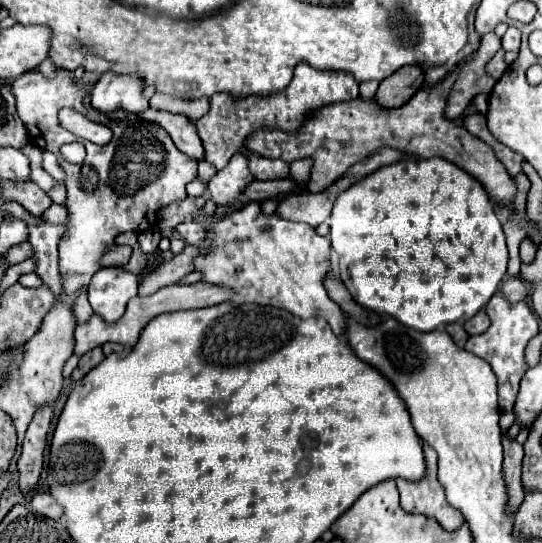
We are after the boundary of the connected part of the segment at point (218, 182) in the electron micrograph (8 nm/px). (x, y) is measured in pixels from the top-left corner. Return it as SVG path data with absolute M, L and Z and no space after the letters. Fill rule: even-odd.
M237 152L237 156L233 156L229 160L229 164L219 170L209 182L209 194L211 200L219 206L219 204L233 204L235 198L243 192L243 188L253 180L249 168L247 168L247 158L243 152Z

